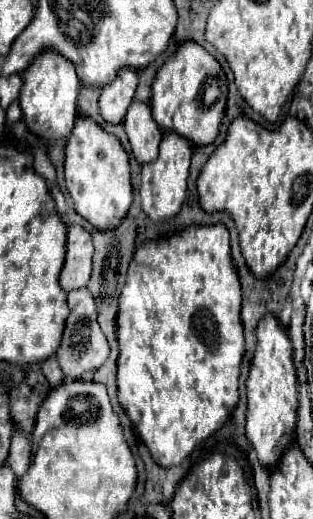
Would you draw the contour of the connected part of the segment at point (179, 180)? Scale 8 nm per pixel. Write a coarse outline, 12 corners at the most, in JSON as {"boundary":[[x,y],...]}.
{"boundary":[[165,132],[141,170],[141,204],[173,218],[187,194],[191,144]]}

